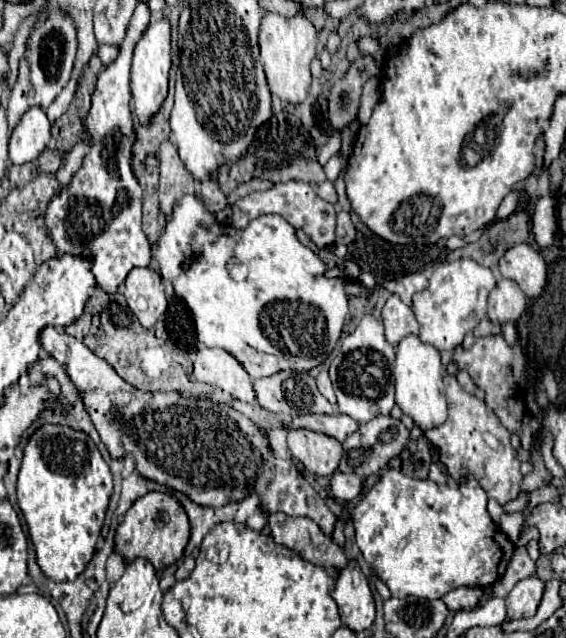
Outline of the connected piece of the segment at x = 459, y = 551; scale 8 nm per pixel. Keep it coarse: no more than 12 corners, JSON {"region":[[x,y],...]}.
{"region":[[386,469],[352,513],[394,597],[504,575],[514,543],[474,479]]}

